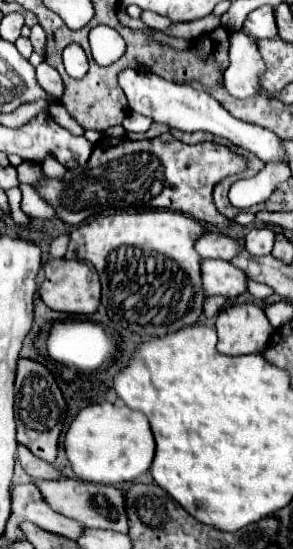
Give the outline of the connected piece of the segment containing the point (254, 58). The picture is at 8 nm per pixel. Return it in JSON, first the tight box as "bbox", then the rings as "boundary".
{"bbox":[225,32,265,98],"boundary":[[[231,32],[231,64],[225,70],[225,88],[235,98],[251,98],[259,88],[259,78],[265,72],[265,62],[257,46],[243,34]]]}

